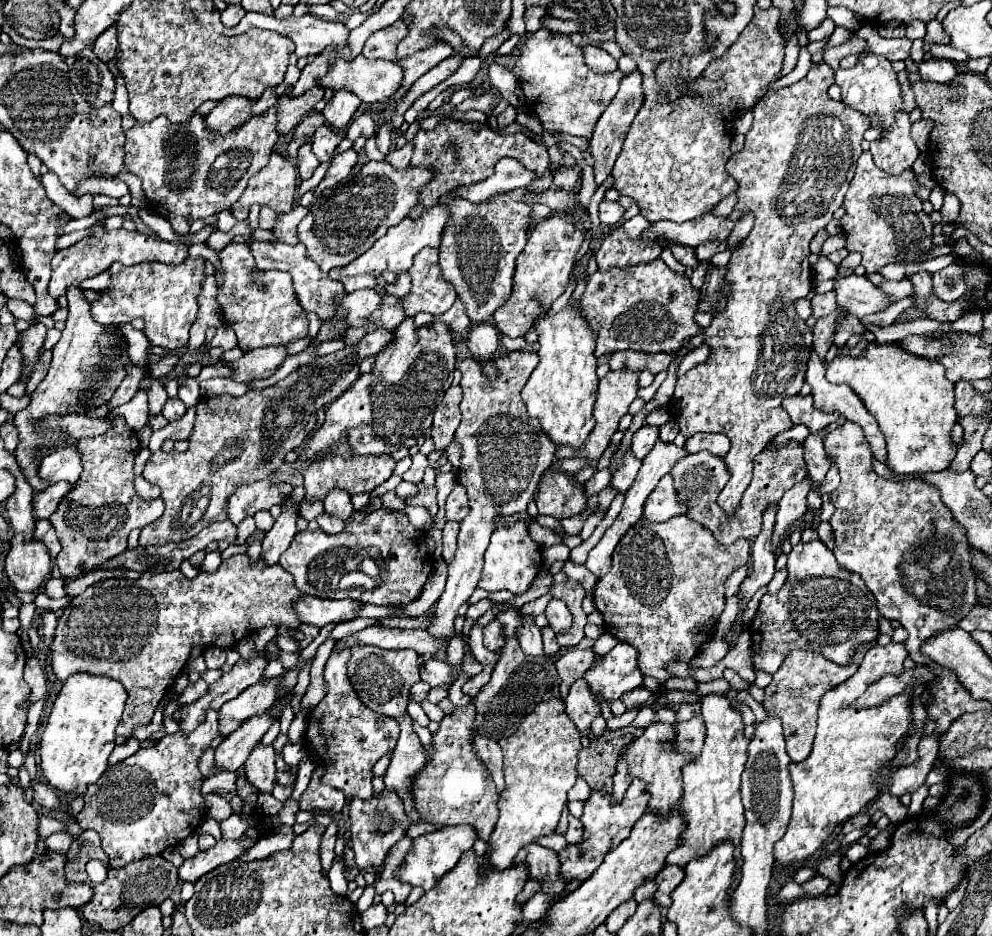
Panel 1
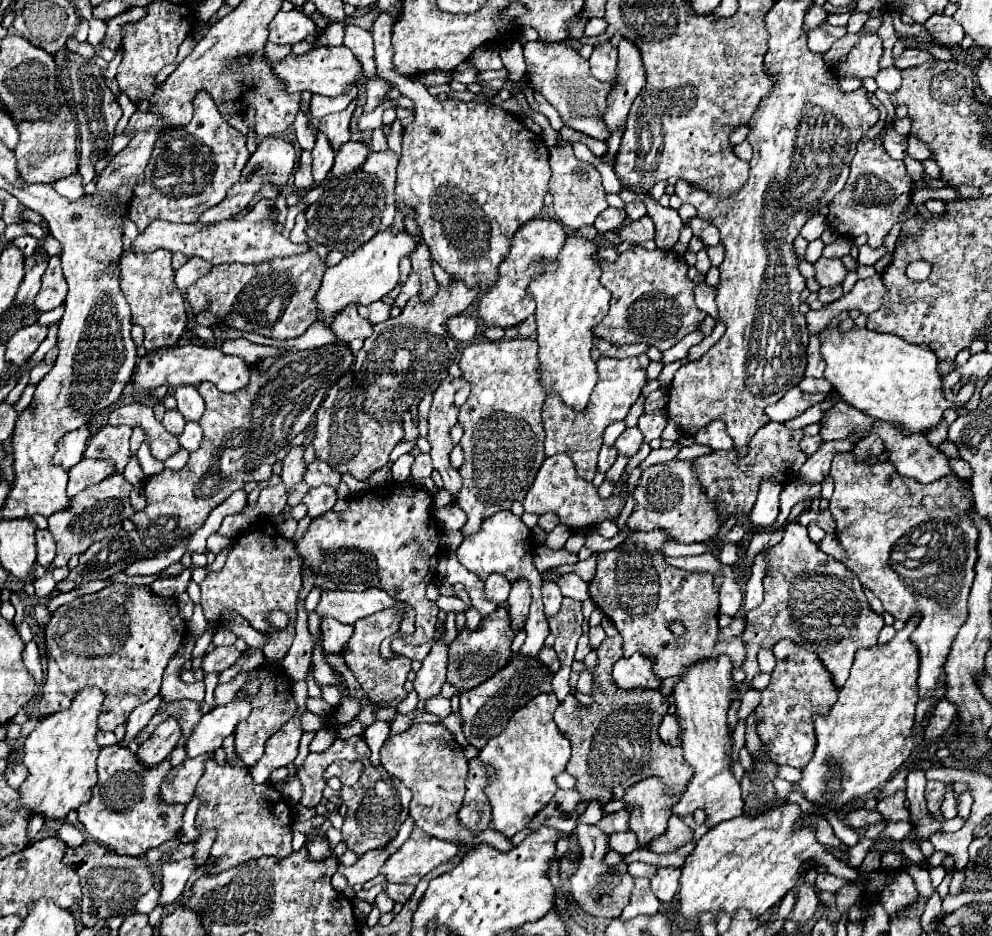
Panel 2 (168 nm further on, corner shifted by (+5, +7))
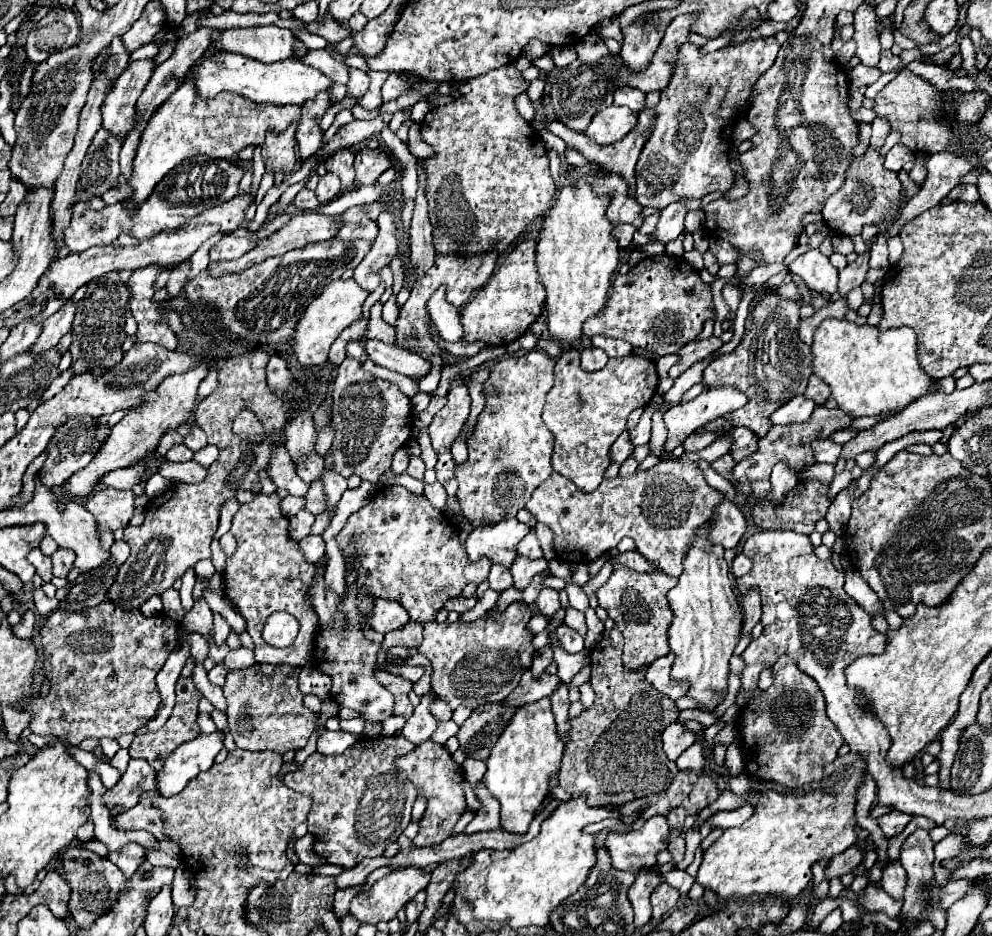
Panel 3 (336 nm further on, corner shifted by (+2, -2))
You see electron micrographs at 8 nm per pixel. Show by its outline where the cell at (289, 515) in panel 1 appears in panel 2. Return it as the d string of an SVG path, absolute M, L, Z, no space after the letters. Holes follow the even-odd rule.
M303 445L291 449L287 457L283 459L283 471L281 471L281 483L285 485L285 491L289 493L297 483L303 481L305 473L305 463L303 463Z

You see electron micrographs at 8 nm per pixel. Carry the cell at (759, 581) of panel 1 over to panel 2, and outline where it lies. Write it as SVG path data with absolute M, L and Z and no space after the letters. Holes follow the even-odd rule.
M765 479L759 487L755 507L749 515L753 529L771 529L779 515L779 493L783 485Z

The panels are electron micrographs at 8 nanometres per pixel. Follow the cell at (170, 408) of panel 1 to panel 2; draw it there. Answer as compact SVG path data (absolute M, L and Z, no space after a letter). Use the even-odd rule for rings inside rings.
M167 409L167 411L165 411L163 427L165 427L169 433L173 433L173 435L181 433L181 431L183 431L183 425L185 425L185 419L183 419L183 415L181 415L177 409Z

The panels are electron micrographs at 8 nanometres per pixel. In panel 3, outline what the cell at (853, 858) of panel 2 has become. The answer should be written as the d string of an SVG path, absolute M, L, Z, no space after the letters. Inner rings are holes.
M868 886L866 894L858 898L860 906L872 912L882 912L888 914L892 920L902 920L902 900L890 898L882 888Z

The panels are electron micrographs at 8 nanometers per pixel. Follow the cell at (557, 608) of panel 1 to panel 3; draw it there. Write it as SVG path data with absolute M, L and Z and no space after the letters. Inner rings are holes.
M542 588L538 598L536 598L536 606L538 610L546 616L546 618L552 618L556 614L556 610L560 608L560 602L558 602L558 592L552 590L552 588Z

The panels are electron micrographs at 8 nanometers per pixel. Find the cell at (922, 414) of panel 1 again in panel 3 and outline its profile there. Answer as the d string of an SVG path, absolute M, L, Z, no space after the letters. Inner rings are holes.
M824 320L816 332L812 342L812 374L824 380L830 390L832 398L838 406L854 416L872 416L884 410L898 410L904 408L908 402L932 392L932 378L920 368L918 354L916 354L916 334L910 328L896 328L880 332L876 326L856 326L848 320Z

